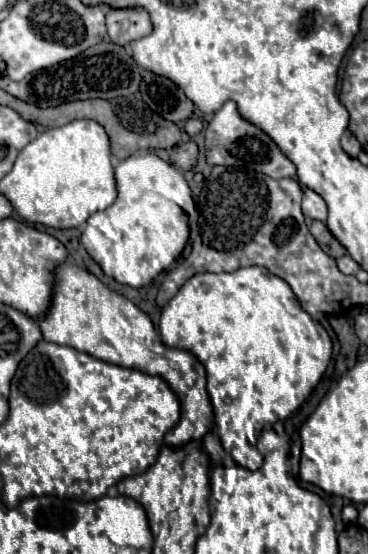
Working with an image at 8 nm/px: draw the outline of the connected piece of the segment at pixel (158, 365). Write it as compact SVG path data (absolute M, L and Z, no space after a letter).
M63 263L55 269L53 303L49 313L39 321L39 327L43 329L43 339L49 343L75 347L105 363L135 369L167 381L179 397L183 415L175 431L169 431L165 445L179 449L189 441L201 441L213 429L213 407L205 389L205 367L197 361L197 357L183 349L165 347L151 319L137 305L111 291L95 275L75 263Z

